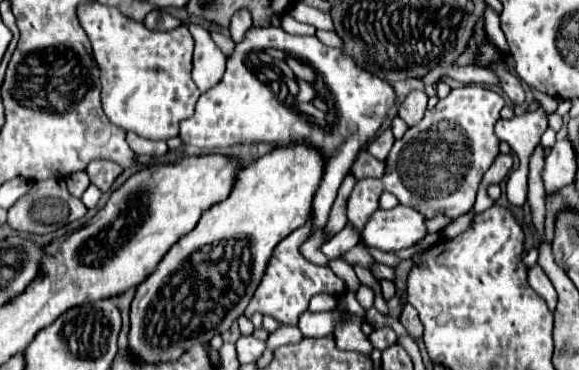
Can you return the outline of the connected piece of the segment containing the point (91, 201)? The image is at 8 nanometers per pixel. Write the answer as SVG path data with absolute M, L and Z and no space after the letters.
M90 185L86 191L84 191L84 195L82 195L82 201L84 201L84 205L88 207L88 209L94 209L96 205L98 205L98 199L102 197L102 193L96 189L96 185Z

